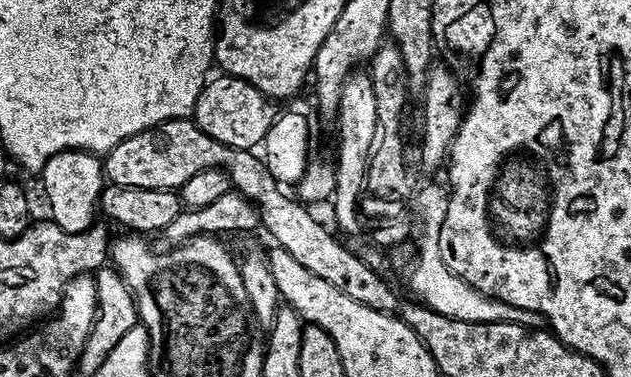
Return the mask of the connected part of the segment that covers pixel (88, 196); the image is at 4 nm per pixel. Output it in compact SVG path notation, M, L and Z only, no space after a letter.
M67 149L47 160L41 170L42 177L43 193L51 208L50 220L67 233L84 233L90 229L96 220L99 195L105 184L105 169L100 158L93 153L84 153L82 149Z

